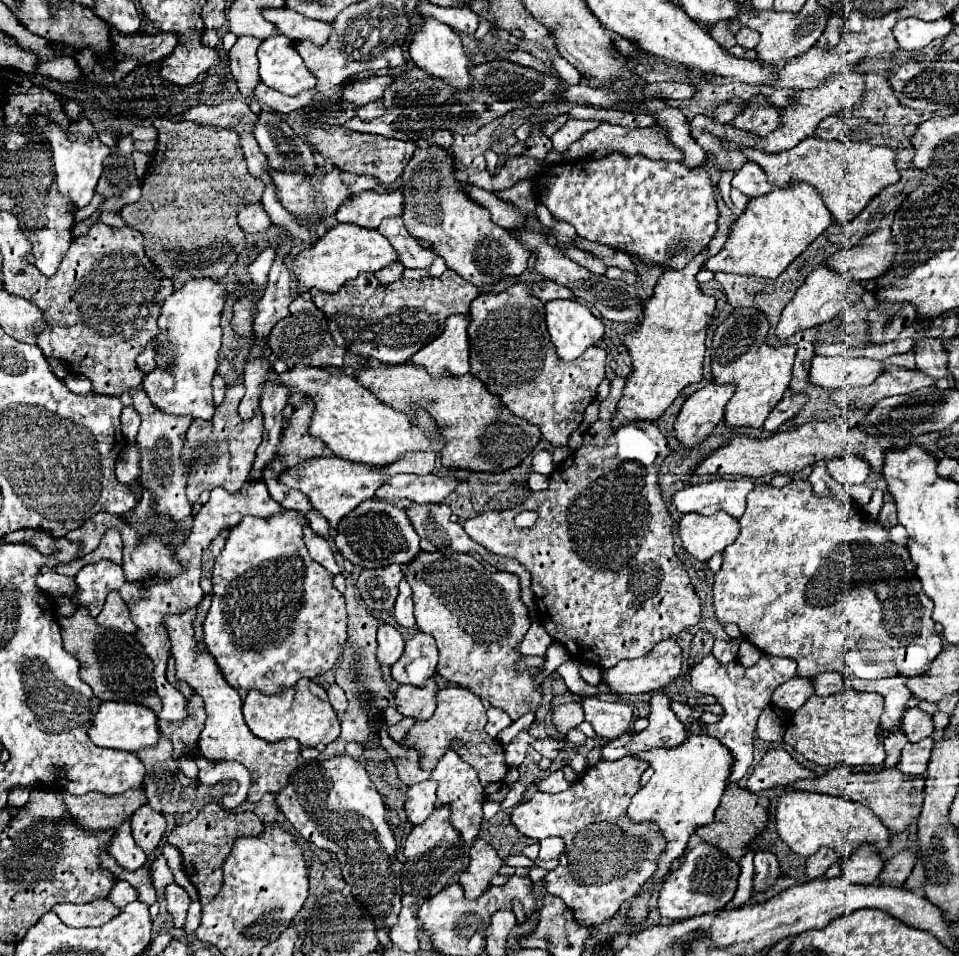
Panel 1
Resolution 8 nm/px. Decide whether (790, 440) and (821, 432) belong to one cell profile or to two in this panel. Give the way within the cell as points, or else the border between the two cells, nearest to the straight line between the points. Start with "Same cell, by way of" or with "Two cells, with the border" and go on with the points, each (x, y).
Same cell, by way of (826, 440)

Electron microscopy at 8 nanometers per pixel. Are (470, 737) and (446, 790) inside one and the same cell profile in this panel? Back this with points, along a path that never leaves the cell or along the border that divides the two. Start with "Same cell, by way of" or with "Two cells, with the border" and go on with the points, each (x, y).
Two cells, with the border (455, 749), (457, 755), (464, 759), (465, 763), (472, 767), (472, 770), (476, 771), (477, 777), (484, 788)

